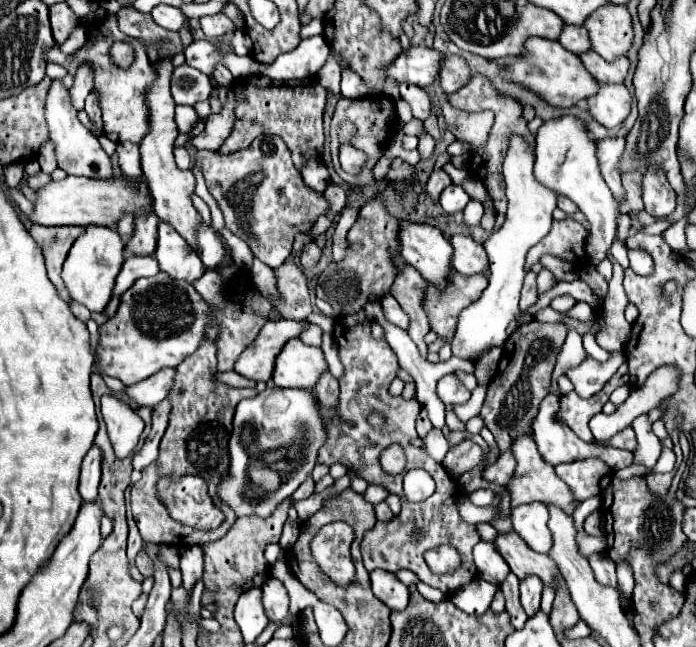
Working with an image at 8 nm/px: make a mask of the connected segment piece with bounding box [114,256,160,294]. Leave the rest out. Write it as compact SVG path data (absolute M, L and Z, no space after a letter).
M130 256L124 266L122 272L116 278L116 288L114 294L122 294L126 292L138 278L142 276L156 276L160 272L160 264L154 256Z

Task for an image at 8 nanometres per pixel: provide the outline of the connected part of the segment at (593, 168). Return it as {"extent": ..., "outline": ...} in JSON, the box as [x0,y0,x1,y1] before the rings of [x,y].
{"extent":[534,116,616,264],"outline":[[[562,116],[556,120],[548,120],[540,126],[536,134],[536,162],[534,162],[534,176],[536,180],[554,190],[558,196],[568,196],[588,218],[590,222],[590,238],[586,240],[588,260],[598,264],[606,258],[606,252],[612,246],[616,234],[616,200],[604,182],[598,160],[596,160],[596,146],[588,138],[584,124],[574,116]]]}

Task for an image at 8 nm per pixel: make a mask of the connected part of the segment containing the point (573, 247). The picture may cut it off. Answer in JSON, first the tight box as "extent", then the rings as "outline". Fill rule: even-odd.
{"extent":[526,218,588,272],"outline":[[[566,218],[562,222],[554,222],[550,232],[536,244],[530,248],[528,256],[526,256],[526,272],[532,270],[534,262],[540,262],[540,258],[544,254],[562,258],[570,264],[584,264],[586,262],[586,252],[584,252],[584,240],[586,240],[588,232],[584,230],[584,226],[572,218]]]}

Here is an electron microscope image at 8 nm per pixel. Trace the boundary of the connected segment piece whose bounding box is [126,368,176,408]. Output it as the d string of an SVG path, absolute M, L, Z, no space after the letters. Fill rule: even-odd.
M162 368L160 372L156 372L148 380L144 380L140 384L134 384L134 386L128 386L126 394L134 402L138 402L140 406L152 406L154 408L170 392L174 376L176 376L176 368Z

